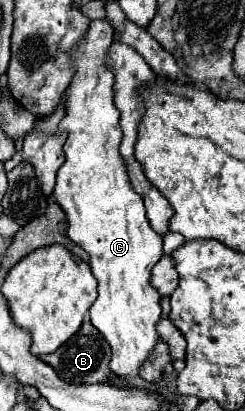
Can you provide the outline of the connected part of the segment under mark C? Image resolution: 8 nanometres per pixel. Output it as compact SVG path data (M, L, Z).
M105 19L89 21L89 29L79 41L79 45L71 47L71 67L73 77L63 93L63 107L65 117L59 121L57 133L67 133L67 141L63 145L67 161L61 165L57 173L57 185L53 191L55 201L63 209L67 217L67 237L81 245L89 253L89 267L99 283L99 297L89 309L89 319L93 327L101 331L101 335L111 345L111 371L123 379L139 377L139 369L147 359L149 351L159 341L159 333L155 323L161 319L161 305L159 293L149 283L153 265L163 255L163 237L155 233L149 225L143 197L131 187L125 159L119 153L121 145L121 125L119 125L119 109L113 103L113 71L107 67L107 51L113 43L113 29L107 25Z

